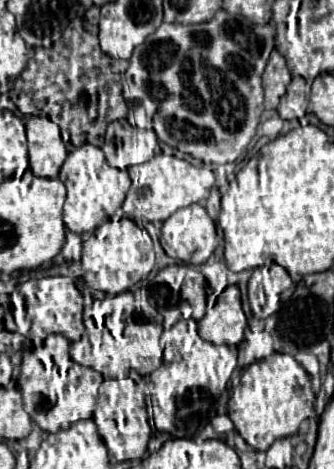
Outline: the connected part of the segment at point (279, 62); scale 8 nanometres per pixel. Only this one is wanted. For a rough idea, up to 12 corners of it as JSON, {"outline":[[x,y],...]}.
{"outline":[[274,49],[262,75],[264,107],[276,109],[292,75]]}

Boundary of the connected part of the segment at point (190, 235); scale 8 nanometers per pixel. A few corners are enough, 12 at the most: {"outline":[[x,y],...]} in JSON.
{"outline":[[196,203],[164,221],[170,257],[202,265],[218,245],[216,225]]}

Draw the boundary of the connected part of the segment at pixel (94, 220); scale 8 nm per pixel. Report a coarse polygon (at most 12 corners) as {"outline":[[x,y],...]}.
{"outline":[[96,145],[68,153],[65,227],[94,231],[120,209],[128,171]]}

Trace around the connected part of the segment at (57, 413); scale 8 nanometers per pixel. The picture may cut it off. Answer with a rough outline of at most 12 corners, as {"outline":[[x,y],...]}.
{"outline":[[48,335],[17,380],[28,415],[48,433],[90,419],[102,375]]}

